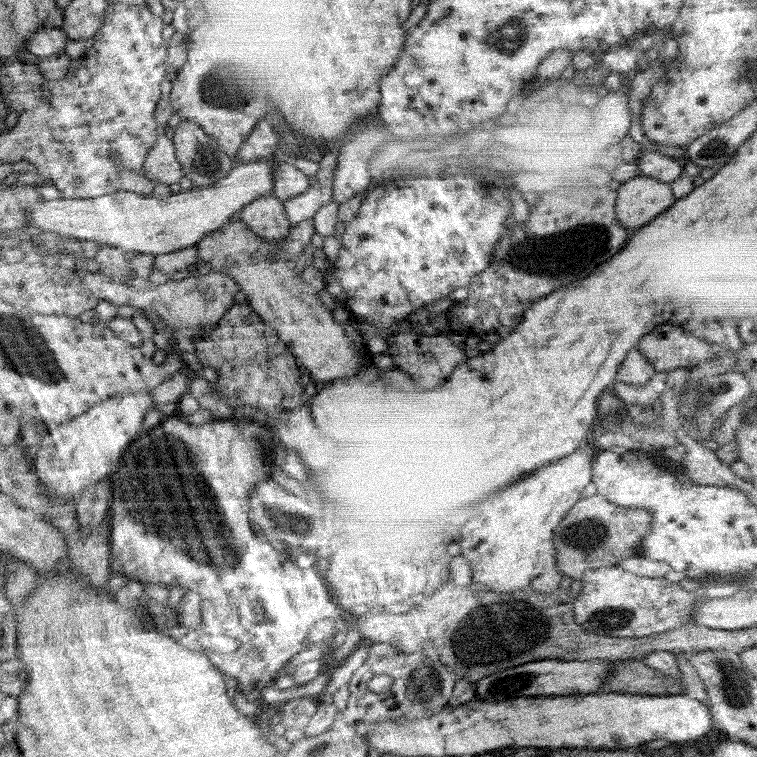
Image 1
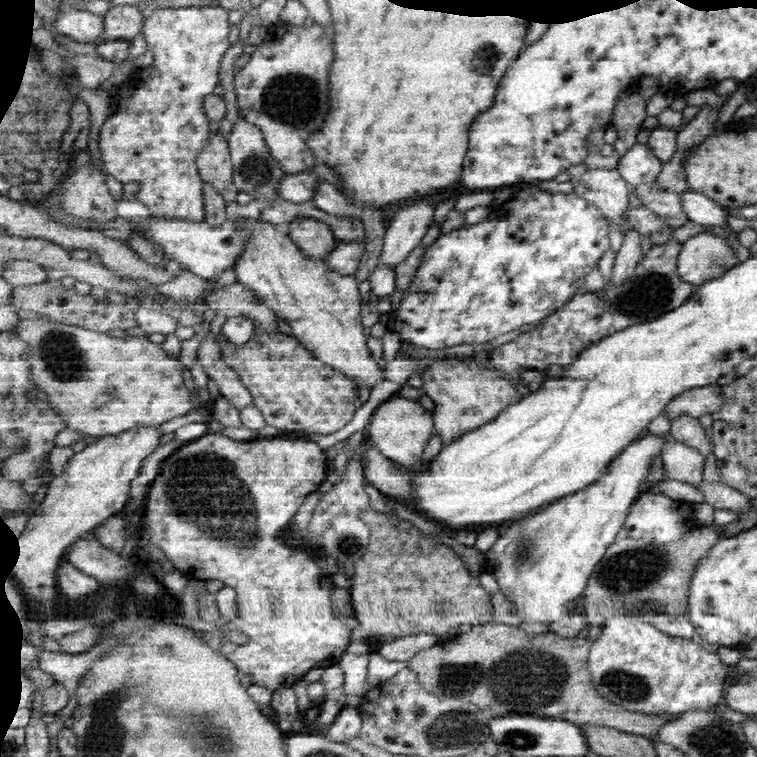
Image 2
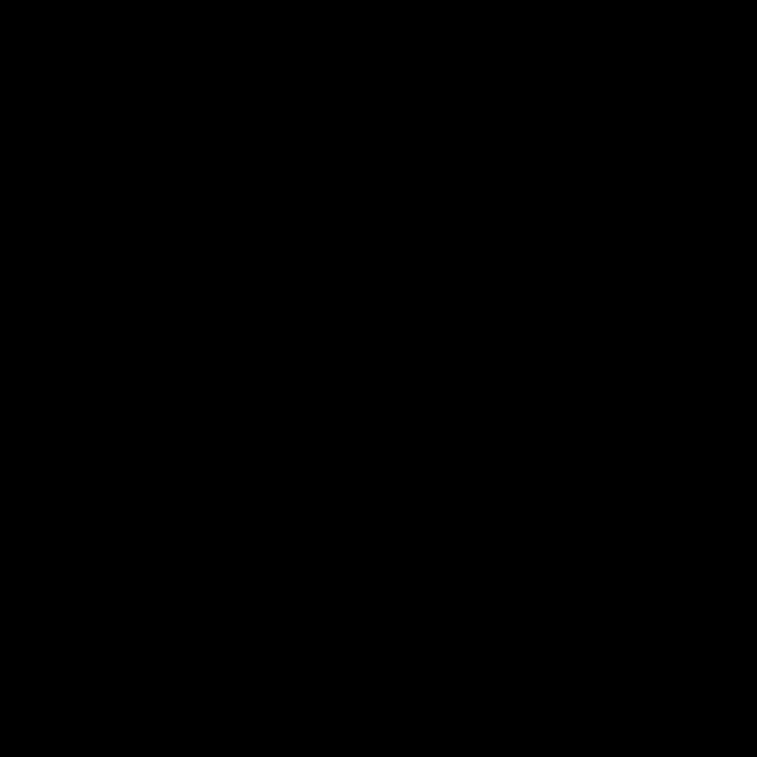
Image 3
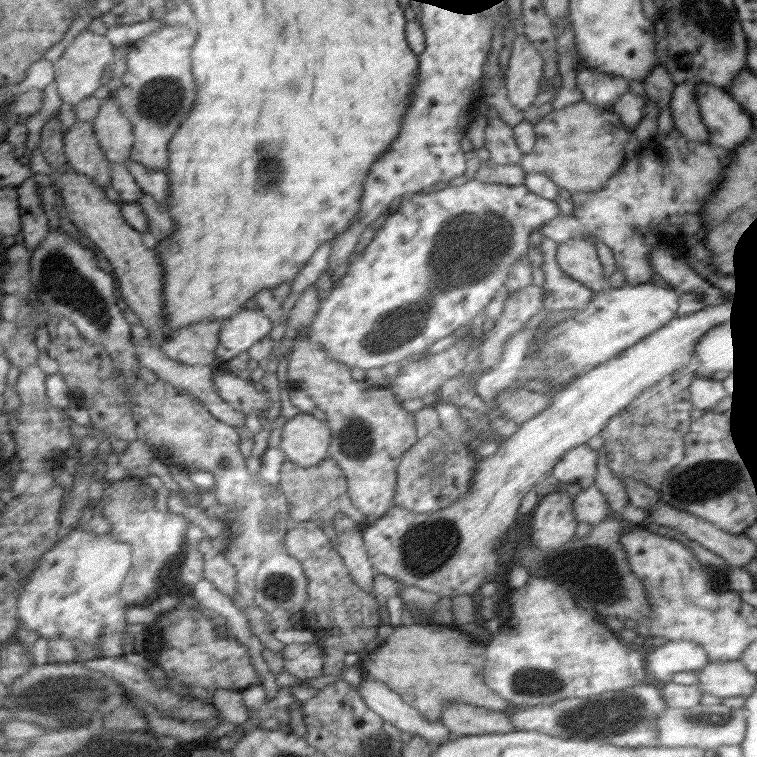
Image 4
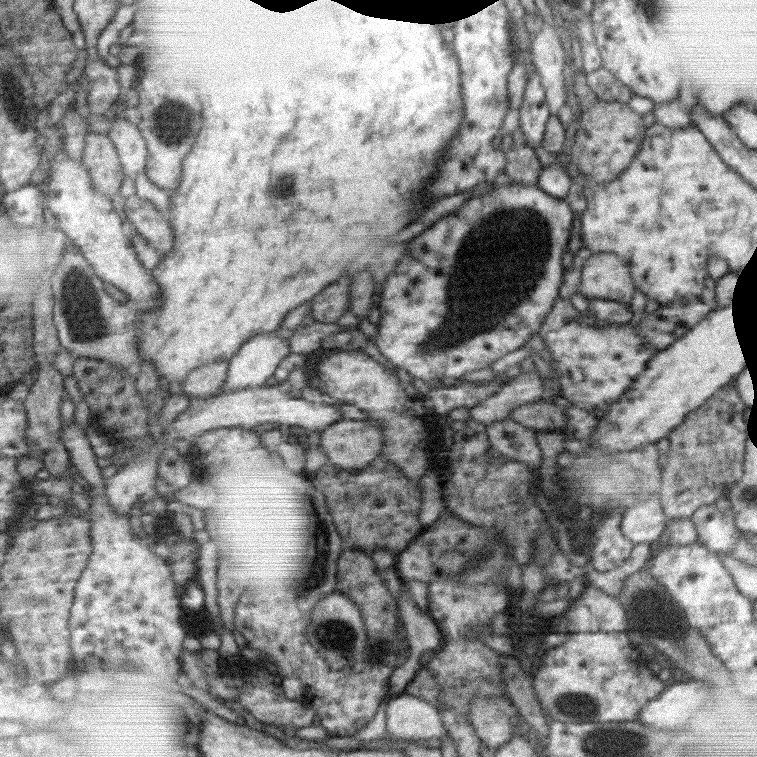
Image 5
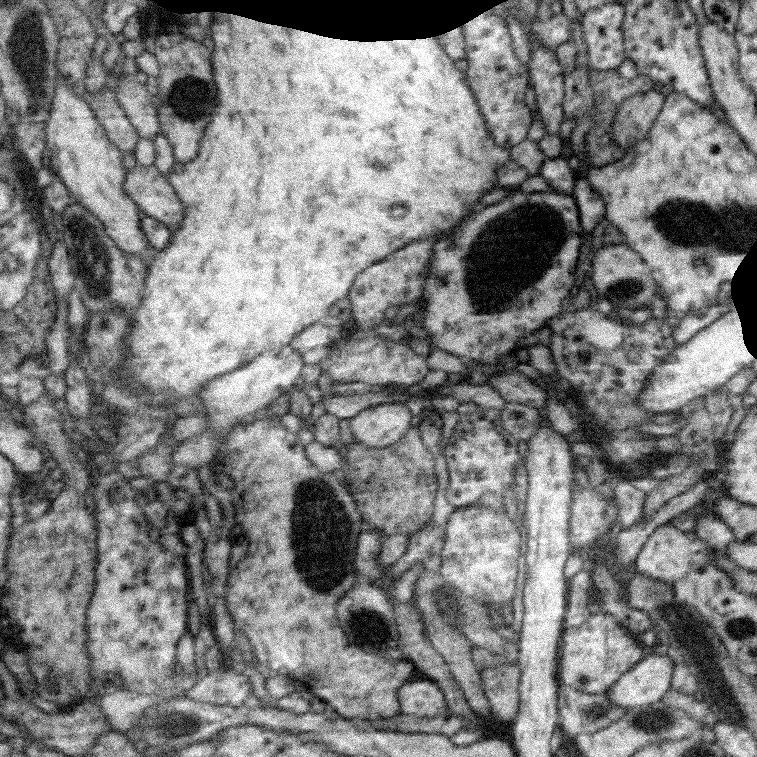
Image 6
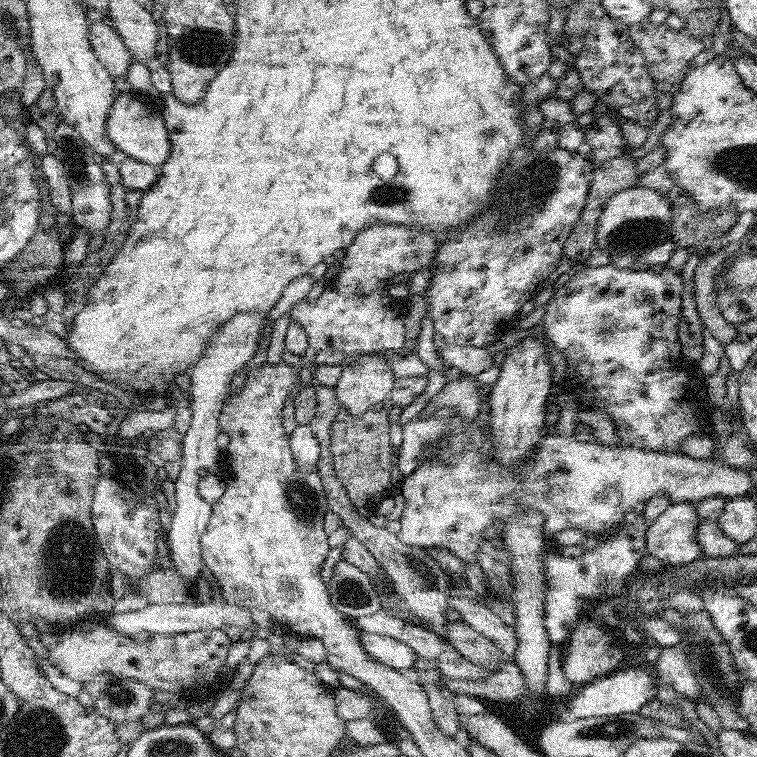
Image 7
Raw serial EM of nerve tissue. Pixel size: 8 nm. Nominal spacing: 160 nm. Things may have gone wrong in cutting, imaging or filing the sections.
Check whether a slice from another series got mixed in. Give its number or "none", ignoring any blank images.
none

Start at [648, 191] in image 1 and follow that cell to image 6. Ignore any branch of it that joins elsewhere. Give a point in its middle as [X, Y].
[620, 275]

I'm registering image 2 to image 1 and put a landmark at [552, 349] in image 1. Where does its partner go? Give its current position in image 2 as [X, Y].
[597, 390]

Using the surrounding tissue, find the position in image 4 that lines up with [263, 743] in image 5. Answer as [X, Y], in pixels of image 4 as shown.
[213, 701]

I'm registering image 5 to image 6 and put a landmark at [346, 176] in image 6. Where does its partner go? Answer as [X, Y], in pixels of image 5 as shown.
[327, 179]

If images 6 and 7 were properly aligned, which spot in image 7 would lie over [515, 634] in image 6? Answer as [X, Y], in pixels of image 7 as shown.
[499, 607]

